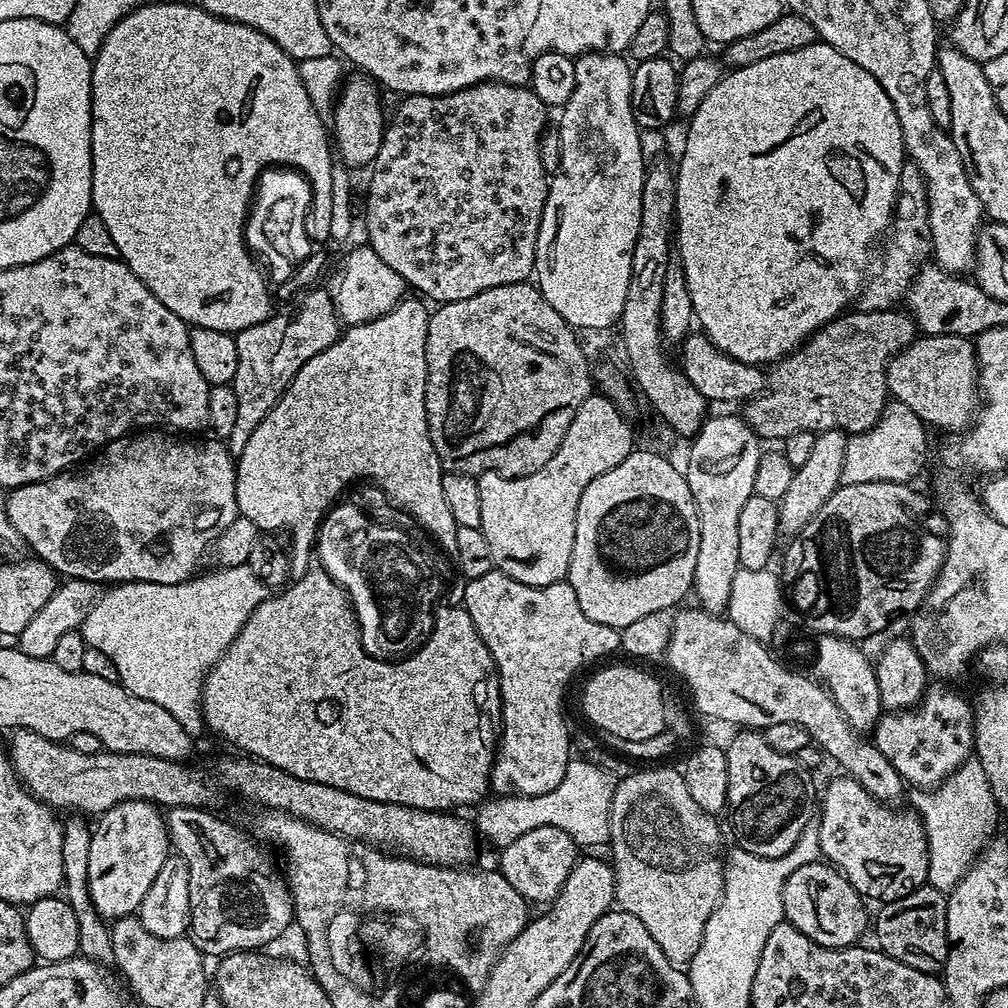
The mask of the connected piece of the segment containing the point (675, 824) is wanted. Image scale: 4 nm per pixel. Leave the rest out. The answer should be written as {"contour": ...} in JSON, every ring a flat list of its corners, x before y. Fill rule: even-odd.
{"contour":[[648,766,645,767,648,768,645,772,632,772,621,784,619,781,612,789,612,805,608,808,608,835,610,845,612,844,610,863,616,874,615,903,618,905,619,911,634,914,634,918,638,918,638,922,642,922,642,926,646,926,646,930,650,930,650,938,654,938,654,942,658,942,662,954,666,954,666,958,670,958,672,964,687,966,694,958,694,954,698,954,698,946,702,946,706,922,712,911,716,909,720,895,724,893,725,861,722,859,722,852,720,856,720,828,716,825,717,817,713,813,702,810,702,806,698,806,698,802,694,802,690,790,686,790,683,771,676,769,675,772,672,768,658,767,662,766]]}

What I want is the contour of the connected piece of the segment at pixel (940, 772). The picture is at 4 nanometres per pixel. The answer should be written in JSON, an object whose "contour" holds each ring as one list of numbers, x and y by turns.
{"contour":[[929,683,924,697,914,708,902,712,888,712,881,715,880,721,876,723,874,729,874,743,886,758,890,758,890,766,898,770,898,774,909,785,913,784,913,789,927,790,936,788,944,780,948,779,954,770,959,768,973,755,976,743,976,725,974,723,974,708,960,692,955,692,952,688,947,688,947,683]]}

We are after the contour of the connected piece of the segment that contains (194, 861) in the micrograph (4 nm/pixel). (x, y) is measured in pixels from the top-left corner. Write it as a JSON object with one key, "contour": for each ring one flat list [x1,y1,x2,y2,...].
{"contour":[[169,808,166,823,175,855,182,857,190,870,190,918,186,935,205,957,223,958,230,952,263,949,263,944,278,939,287,930,288,923,293,923,294,905,287,879,260,849,263,847,245,829,244,833,214,813,202,808]]}

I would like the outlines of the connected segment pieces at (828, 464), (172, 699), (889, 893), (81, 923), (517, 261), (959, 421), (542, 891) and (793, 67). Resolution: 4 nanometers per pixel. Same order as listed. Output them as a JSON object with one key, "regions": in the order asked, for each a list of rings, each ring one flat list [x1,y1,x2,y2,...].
{"regions":[[[834,430,817,432,814,438,814,447,806,457,802,466,795,468,794,478,790,478,790,486,786,494,778,501,780,510,780,530,786,537,799,537,807,529,811,522,822,510,822,506,834,494,842,483,842,466,846,462,846,446,848,445,849,433]],[[247,564,217,567,215,571,209,576,197,574,183,584,136,582,109,587,109,592,95,601,82,625,88,647,102,650,102,654,114,662,118,683,130,694,162,706,162,710,171,714,182,730,193,738,206,732,204,713,200,711,200,691,208,671,219,662,230,642,234,642,250,614,254,614,256,607,270,596,268,585,262,583]],[[840,774,835,779,829,781,828,784,823,785,822,792,824,797,819,797,818,813,821,818,821,830,819,837,821,838,821,857,827,863,831,864,833,868,839,868,844,876,854,886,854,890,858,890,861,896,867,898,869,901,887,902,890,900,897,900,906,894,910,894,915,888,925,887,928,879,928,839,924,833,924,823,920,821,919,815,915,811,907,810,908,812,895,812,895,807,889,806,883,800,875,800,868,791,863,788,856,780,847,774]],[[80,814,69,815,69,820,63,821,62,827,62,885,63,899,67,900,70,910,78,918,78,942,80,943,79,955,92,960,100,965,111,965,114,958,112,945,112,930,104,917,98,914,94,902,90,898,88,885,88,871,90,870,90,842,92,841,92,828,87,824,85,817]],[[487,80,484,84,475,84,469,88,463,88,457,92,451,92,445,96,406,96,399,101,401,104,397,106,396,113,391,113,390,119,387,121,384,137,382,138,382,146,378,150,378,154,372,160,370,171,372,177,368,180,368,205,364,208,364,228,368,231,367,247,374,250,374,254,378,254,378,258,382,258,382,262,386,262,386,266,390,266,390,270,394,270,394,274,398,274,404,280,405,285,409,289,417,288,421,297,427,298,429,301,436,300,437,305,449,304,450,302,462,302,462,298,474,298,474,294,482,294,482,290,494,290,494,286,510,286,511,284,525,283,533,275,536,266,536,243,538,242,538,226,542,222,542,210,546,202,546,194,548,193,548,185,550,183,549,173,542,170,542,158,538,158,538,146,540,145,540,137,546,131,548,116,545,105,532,92,531,87,521,86,518,84,503,84,497,80]],[[921,335,889,362,888,391,891,399,910,406,929,429,952,432,948,434,965,431,982,403,975,343,966,336]],[[542,826,522,834,510,846,501,849,498,870,506,878,510,886,522,894,529,903,552,903,561,892,570,870,578,859,578,846,564,830,557,827]],[[817,42,802,50,790,50,790,54,774,54,774,58,766,58,763,62,754,62,754,66,732,68,721,78,718,86,714,86,714,90,710,90,710,94,706,94,706,98,702,100,701,105,698,106,687,124,688,137,684,140,684,153,680,156,680,168,678,164,675,169,676,223,674,225,674,244,678,249,678,255,686,274,686,286,690,290,690,302,692,303,692,315,704,335,710,338,710,342,714,342,714,346,718,346,718,350,722,350,730,358,757,366,771,366,777,360,783,360,791,352,795,352,808,337,813,336,822,326,826,326,831,320,841,315,856,300,861,289,865,286,864,263,868,260,868,247,880,235,881,239,889,231,899,194,899,174,906,159,904,143,902,142,902,126,898,126,898,114,894,114,894,102,890,102,890,98,886,98,886,90,882,90,882,86,878,86,878,82,866,70,862,70,862,66,858,66,858,62,850,62,850,58,846,58,846,54,838,54,838,50,834,50,834,46]]]}

